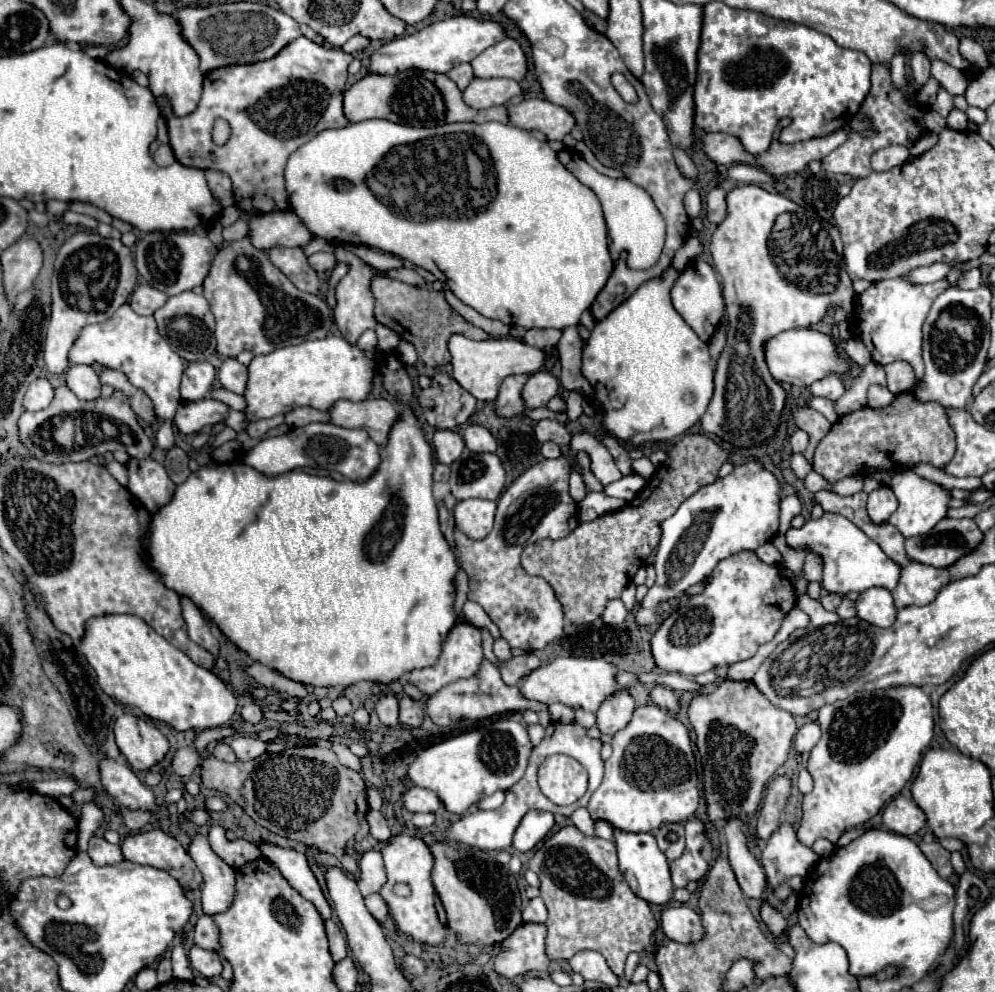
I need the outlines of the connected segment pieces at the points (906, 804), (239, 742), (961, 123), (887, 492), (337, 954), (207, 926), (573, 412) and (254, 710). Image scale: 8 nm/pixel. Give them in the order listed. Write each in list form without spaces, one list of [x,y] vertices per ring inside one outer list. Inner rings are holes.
[[[896,796],[882,814],[884,826],[896,834],[912,836],[926,824],[926,814],[918,808],[912,798]]]
[[[234,736],[230,740],[230,746],[236,752],[238,760],[248,762],[248,760],[254,760],[254,758],[266,754],[270,742],[264,742],[260,738],[250,738],[250,736]]]
[[[954,108],[950,114],[948,114],[948,118],[946,118],[946,126],[950,126],[952,130],[966,130],[966,126],[968,126],[968,118],[966,118],[966,114],[964,112],[960,112],[958,108]]]
[[[880,486],[868,494],[868,514],[876,524],[886,522],[890,514],[896,512],[896,508],[898,508],[898,500],[888,486]]]
[[[332,920],[326,922],[326,934],[328,934],[328,942],[330,942],[330,954],[332,954],[334,962],[340,962],[342,958],[346,958],[344,934],[340,932],[340,928]]]
[[[200,916],[194,928],[194,944],[204,948],[204,950],[212,950],[212,952],[220,952],[220,930],[216,926],[216,922],[210,916]]]
[[[570,392],[566,404],[568,404],[566,414],[568,414],[568,420],[570,420],[570,422],[582,416],[582,396],[578,396],[578,392]]]
[[[248,704],[248,706],[242,708],[242,718],[252,722],[252,724],[258,724],[258,722],[262,722],[264,716],[262,716],[262,710],[260,710],[258,704]]]

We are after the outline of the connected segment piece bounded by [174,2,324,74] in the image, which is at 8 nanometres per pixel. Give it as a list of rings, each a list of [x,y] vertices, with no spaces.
[[[226,2],[216,6],[188,6],[178,8],[174,14],[182,28],[184,40],[196,50],[200,58],[200,72],[212,72],[234,64],[254,64],[274,58],[286,44],[298,36],[306,36],[316,44],[324,44],[324,38],[306,24],[298,24],[290,16],[258,2]]]

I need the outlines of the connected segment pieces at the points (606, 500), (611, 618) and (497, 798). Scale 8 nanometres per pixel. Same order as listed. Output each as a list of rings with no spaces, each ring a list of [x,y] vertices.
[[[590,492],[590,494],[578,504],[580,522],[592,522],[592,520],[600,518],[602,514],[620,510],[624,504],[626,504],[626,500],[610,498],[610,496],[606,496],[604,492]]]
[[[616,598],[616,600],[610,600],[610,602],[606,604],[606,610],[604,610],[604,614],[602,614],[602,620],[604,620],[606,624],[616,626],[616,624],[622,624],[622,622],[624,622],[626,614],[628,614],[628,610],[626,610],[624,602]]]
[[[496,792],[496,794],[492,794],[492,796],[482,798],[482,800],[478,802],[478,808],[480,808],[480,810],[492,810],[492,808],[498,808],[502,802],[504,802],[504,792]]]

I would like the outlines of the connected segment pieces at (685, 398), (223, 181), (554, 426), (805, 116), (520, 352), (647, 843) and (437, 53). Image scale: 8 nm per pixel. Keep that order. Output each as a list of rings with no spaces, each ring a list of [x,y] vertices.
[[[668,268],[660,280],[648,280],[648,284],[642,284],[626,302],[614,308],[604,320],[596,322],[590,340],[582,350],[582,372],[592,384],[596,398],[604,404],[604,428],[620,440],[628,440],[638,432],[646,434],[652,428],[678,428],[684,418],[688,418],[690,394],[694,424],[704,412],[704,394],[708,396],[708,402],[712,398],[714,366],[708,344],[702,342],[696,332],[692,332],[692,328],[688,328],[670,302],[670,288],[676,278],[678,272]]]
[[[204,170],[204,174],[206,174],[208,188],[212,190],[212,196],[216,198],[216,202],[224,208],[232,206],[234,196],[232,196],[232,184],[228,176],[224,176],[224,172],[218,172],[218,170]]]
[[[540,420],[540,422],[536,424],[534,432],[536,432],[536,440],[538,440],[538,442],[548,442],[548,440],[552,440],[552,442],[556,442],[558,446],[568,446],[568,442],[570,442],[568,430],[566,430],[562,424],[558,424],[556,420]]]
[[[722,2],[704,6],[702,44],[698,50],[698,80],[694,88],[696,118],[694,124],[706,132],[726,132],[744,144],[750,154],[768,150],[780,118],[790,116],[792,124],[780,132],[780,142],[800,142],[812,136],[826,136],[846,126],[860,110],[870,90],[870,66],[866,54],[836,46],[836,42],[804,24],[776,20],[760,12],[730,8]]]
[[[454,334],[448,342],[450,354],[452,354],[452,376],[458,380],[458,384],[468,390],[472,396],[484,402],[492,402],[496,398],[496,392],[504,378],[512,374],[534,374],[538,372],[546,362],[546,352],[540,348],[534,348],[522,340],[516,340],[512,336],[508,338],[488,338],[482,342],[470,340],[462,334]]]
[[[614,830],[614,842],[616,842],[616,850],[618,850],[620,870],[628,882],[628,886],[632,888],[632,892],[636,896],[640,896],[642,900],[646,900],[648,904],[666,906],[674,896],[674,886],[672,886],[666,856],[660,852],[656,838],[652,834],[632,834],[632,832]]]
[[[456,14],[446,20],[438,20],[416,34],[396,38],[382,48],[378,48],[372,54],[368,72],[380,72],[380,74],[398,74],[408,68],[420,68],[420,70],[432,70],[432,72],[450,72],[460,62],[472,62],[480,52],[490,48],[492,44],[506,38],[506,28],[502,22],[472,16],[472,14]]]

